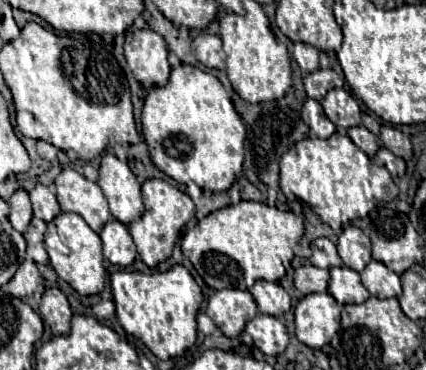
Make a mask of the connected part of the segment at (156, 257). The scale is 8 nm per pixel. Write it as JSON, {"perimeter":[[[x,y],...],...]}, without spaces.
{"perimeter":[[[149,178],[143,182],[143,202],[145,202],[143,216],[139,220],[131,222],[129,230],[131,230],[131,236],[135,240],[141,260],[149,268],[153,268],[171,256],[173,244],[175,244],[181,228],[195,216],[195,204],[185,192],[181,192],[179,188],[171,186],[169,182],[157,180],[157,178]]]}

